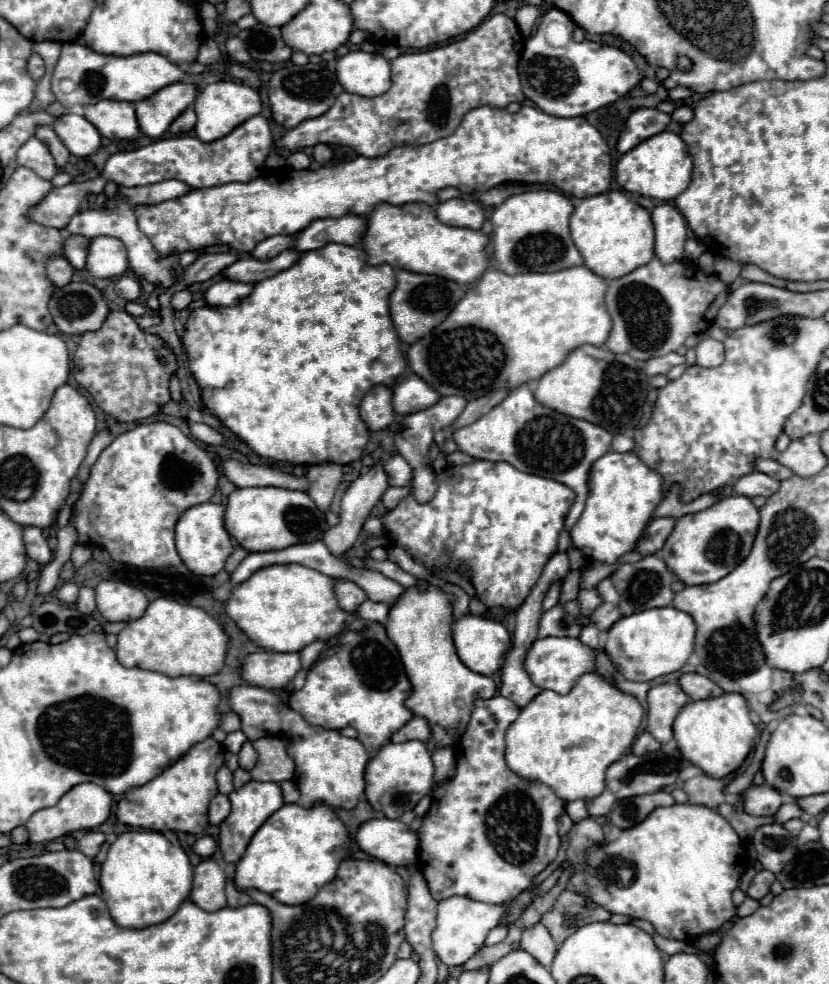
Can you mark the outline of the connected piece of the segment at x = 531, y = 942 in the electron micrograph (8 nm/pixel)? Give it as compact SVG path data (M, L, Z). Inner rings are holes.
M537 923L537 925L523 931L521 949L527 951L529 955L533 955L541 965L549 967L555 953L557 953L557 943L553 941L551 933L541 923Z

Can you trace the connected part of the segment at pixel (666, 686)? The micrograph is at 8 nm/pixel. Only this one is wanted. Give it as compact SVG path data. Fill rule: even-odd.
M661 683L651 687L647 709L647 731L659 741L667 743L673 739L673 721L679 709L689 701L677 683Z

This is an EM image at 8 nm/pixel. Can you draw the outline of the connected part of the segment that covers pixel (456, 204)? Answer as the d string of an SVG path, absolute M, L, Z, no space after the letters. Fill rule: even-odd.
M449 199L437 205L437 217L445 225L455 227L469 227L469 229L481 229L485 215L479 203L473 199Z

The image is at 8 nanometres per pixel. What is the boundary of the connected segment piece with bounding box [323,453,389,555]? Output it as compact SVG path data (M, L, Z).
M385 453L367 473L359 475L359 477L351 483L351 487L345 491L345 495L343 495L343 499L341 499L339 523L337 523L335 527L329 527L329 529L325 531L325 535L323 535L323 541L325 541L325 545L331 549L333 555L343 555L343 553L355 543L355 539L357 539L357 535L359 535L363 523L365 523L367 517L369 517L369 511L371 511L373 505L381 499L381 495L385 493L385 489L389 487L387 475L385 475L385 469L383 469L385 459L387 459L387 453Z

